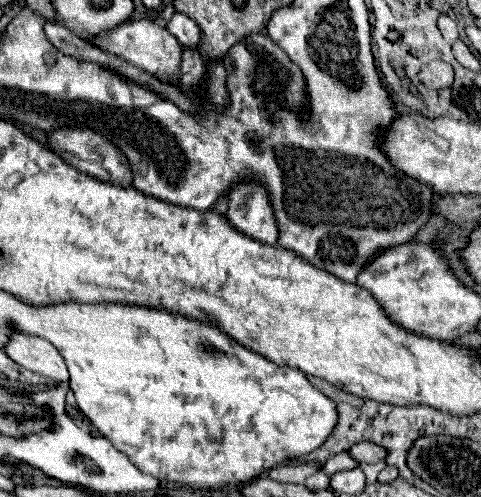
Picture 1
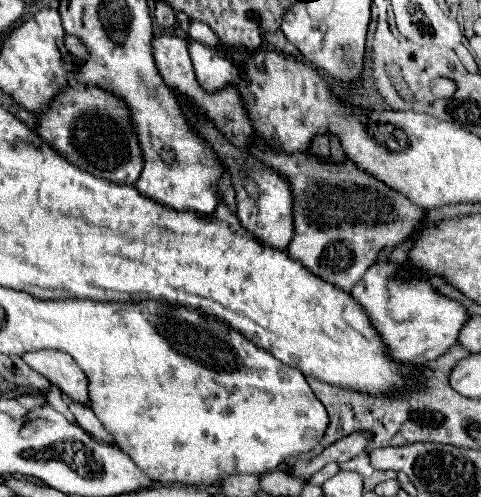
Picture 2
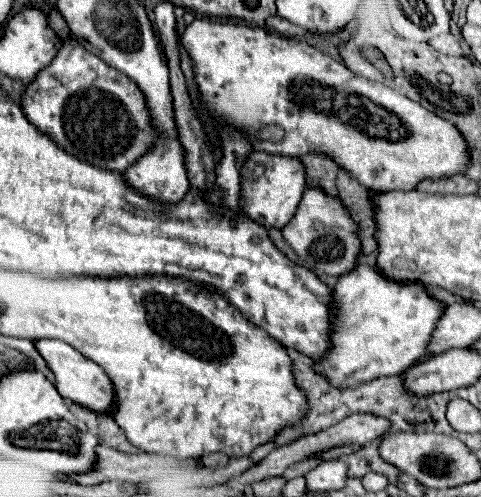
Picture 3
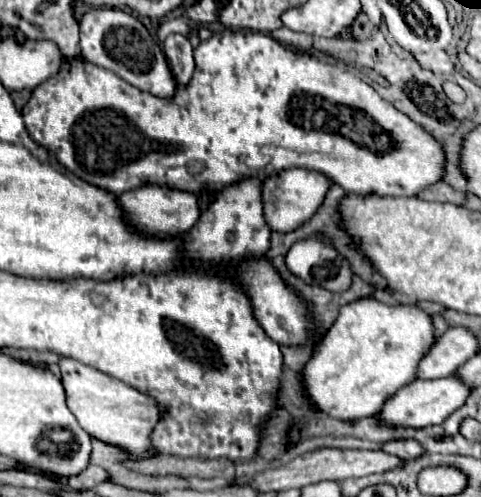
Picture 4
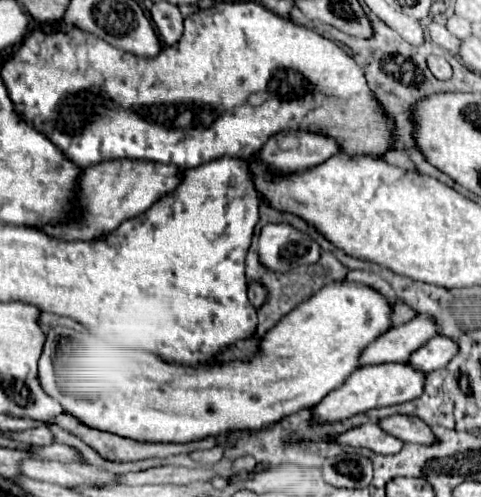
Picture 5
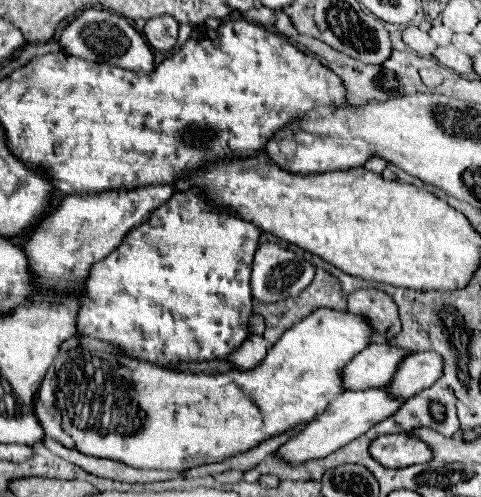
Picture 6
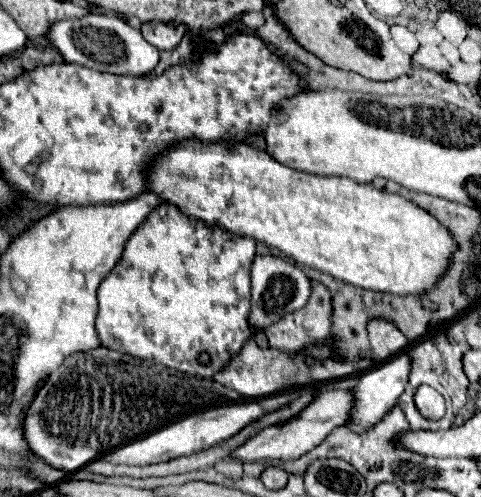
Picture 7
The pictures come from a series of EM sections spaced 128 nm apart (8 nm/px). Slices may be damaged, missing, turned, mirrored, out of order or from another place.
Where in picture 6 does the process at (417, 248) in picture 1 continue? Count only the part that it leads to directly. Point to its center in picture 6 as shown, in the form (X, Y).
(104, 405)

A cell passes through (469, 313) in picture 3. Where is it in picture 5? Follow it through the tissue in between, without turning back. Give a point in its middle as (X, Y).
(404, 340)

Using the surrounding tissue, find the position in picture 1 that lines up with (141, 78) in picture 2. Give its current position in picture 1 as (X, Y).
(128, 76)

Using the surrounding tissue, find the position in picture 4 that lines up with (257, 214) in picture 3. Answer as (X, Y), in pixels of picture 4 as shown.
(269, 230)

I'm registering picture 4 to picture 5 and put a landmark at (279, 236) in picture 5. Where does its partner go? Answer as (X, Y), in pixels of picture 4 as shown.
(294, 266)

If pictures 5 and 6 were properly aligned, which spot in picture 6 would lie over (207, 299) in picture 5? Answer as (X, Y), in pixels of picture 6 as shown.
(212, 316)

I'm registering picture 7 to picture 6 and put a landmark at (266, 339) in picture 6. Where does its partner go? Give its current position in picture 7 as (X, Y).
(272, 350)

